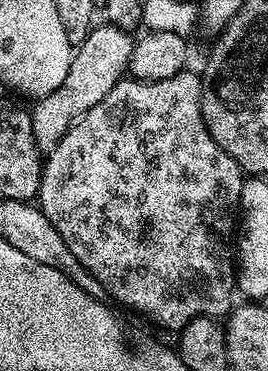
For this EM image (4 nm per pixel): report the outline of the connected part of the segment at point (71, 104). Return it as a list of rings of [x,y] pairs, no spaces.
[[[108,25],[94,26],[89,36],[82,43],[76,44],[71,69],[67,69],[67,77],[63,77],[63,85],[32,104],[32,129],[35,133],[37,148],[43,153],[51,152],[59,141],[87,113],[87,109],[95,109],[111,89],[128,72],[129,62],[135,39],[130,32]]]

